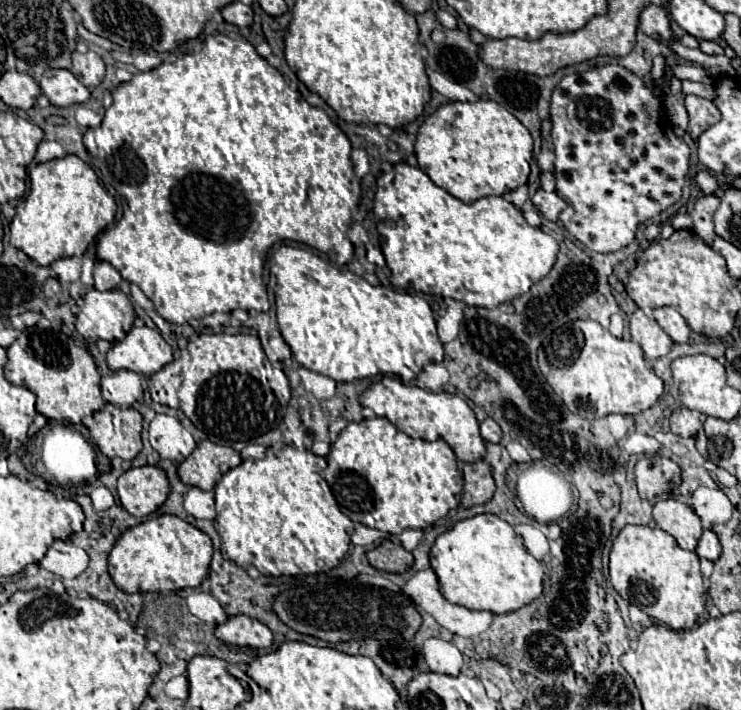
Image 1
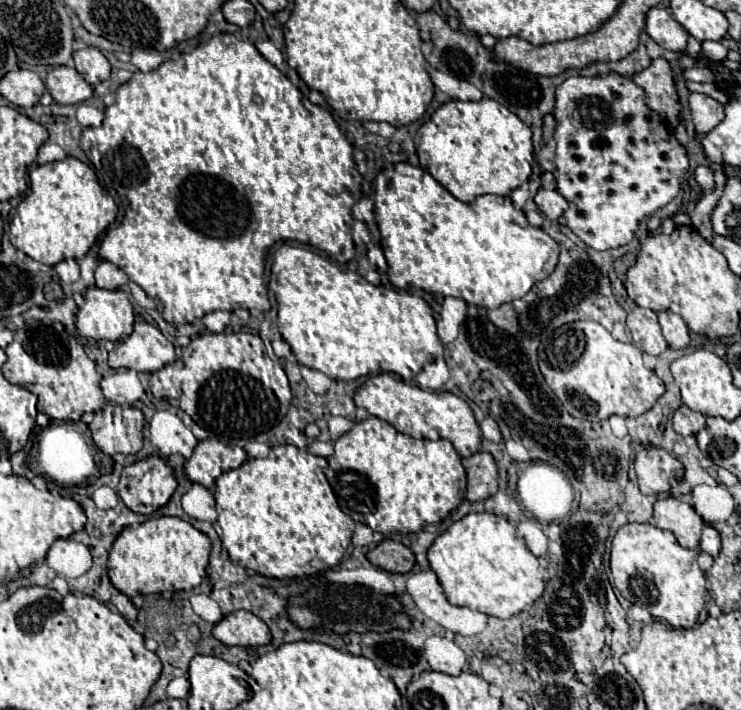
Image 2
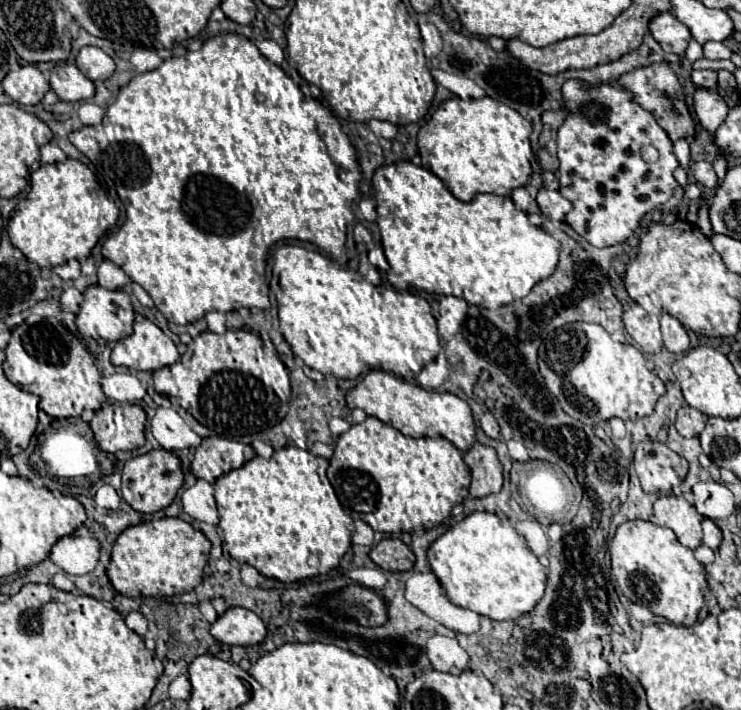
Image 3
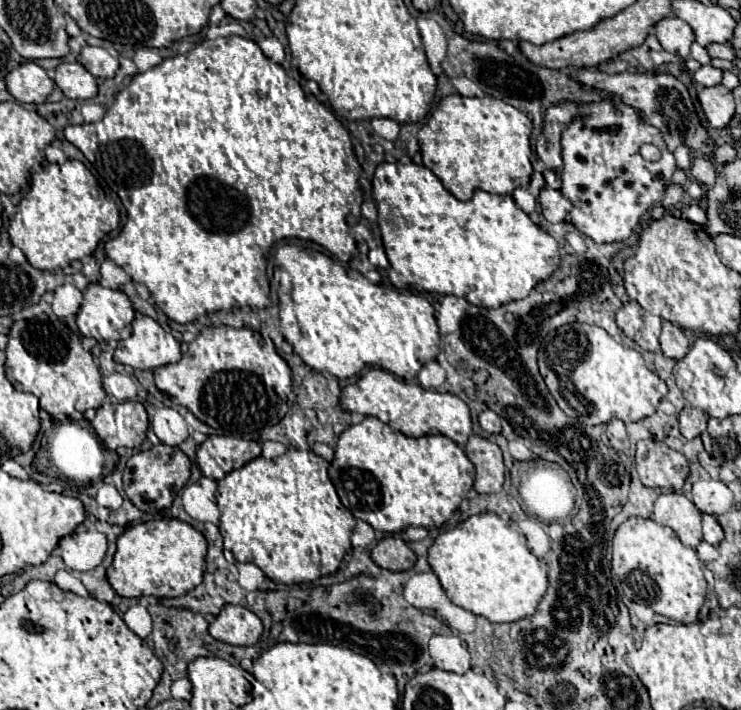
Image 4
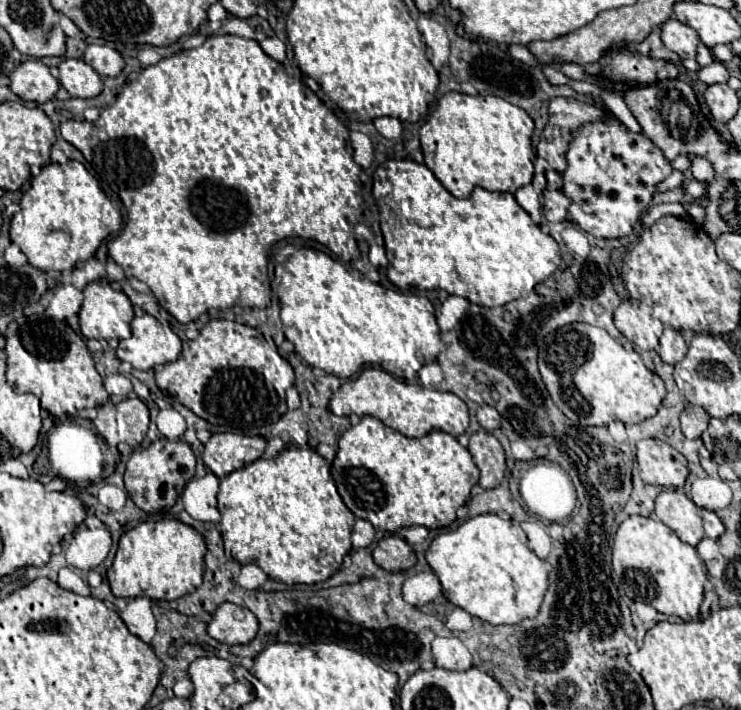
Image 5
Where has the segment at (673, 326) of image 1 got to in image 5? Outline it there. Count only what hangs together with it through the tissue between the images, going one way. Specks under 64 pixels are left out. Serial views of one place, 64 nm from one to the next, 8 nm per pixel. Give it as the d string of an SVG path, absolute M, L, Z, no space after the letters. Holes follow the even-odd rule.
M664 328L664 334L660 336L660 358L664 364L676 364L686 354L686 342L674 328Z

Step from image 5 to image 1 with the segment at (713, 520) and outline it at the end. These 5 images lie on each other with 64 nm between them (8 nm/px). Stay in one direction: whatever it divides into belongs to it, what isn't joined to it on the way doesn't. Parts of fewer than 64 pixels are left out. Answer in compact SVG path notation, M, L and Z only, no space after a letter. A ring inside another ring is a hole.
M704 530L702 532L698 548L696 548L696 554L700 558L708 558L712 562L720 556L720 542L718 542L718 536L712 530Z

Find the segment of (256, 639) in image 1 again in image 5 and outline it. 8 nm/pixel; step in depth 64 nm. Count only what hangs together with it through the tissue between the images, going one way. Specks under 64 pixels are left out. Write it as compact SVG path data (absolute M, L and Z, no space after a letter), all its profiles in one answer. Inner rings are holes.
M224 602L208 622L208 634L222 644L248 644L258 632L256 616L242 606Z

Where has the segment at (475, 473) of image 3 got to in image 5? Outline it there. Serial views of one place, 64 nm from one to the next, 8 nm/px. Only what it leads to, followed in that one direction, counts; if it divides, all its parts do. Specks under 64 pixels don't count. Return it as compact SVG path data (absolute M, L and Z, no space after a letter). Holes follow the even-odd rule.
M480 428L470 436L468 450L480 468L480 486L482 488L494 488L502 482L506 472L506 460L504 460L504 448L498 442L496 436Z

